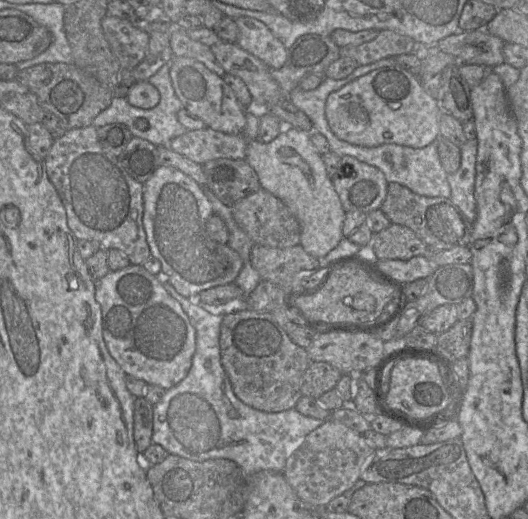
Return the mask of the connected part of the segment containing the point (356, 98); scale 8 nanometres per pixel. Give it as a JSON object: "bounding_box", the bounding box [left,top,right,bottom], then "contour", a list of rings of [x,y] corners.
{"bounding_box":[325,64,443,147],"contour":[[[397,64],[374,70],[331,93],[325,107],[328,125],[337,138],[361,147],[377,147],[383,144],[426,147],[440,138],[440,120],[443,113],[440,102],[425,91],[419,78]]]}

